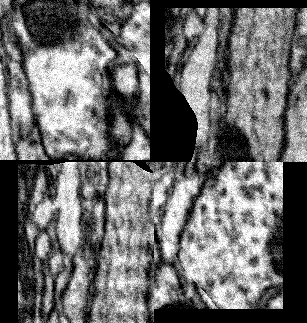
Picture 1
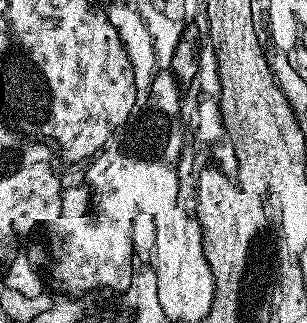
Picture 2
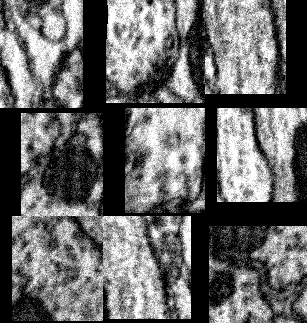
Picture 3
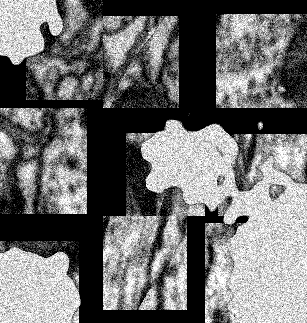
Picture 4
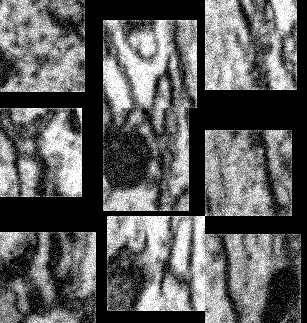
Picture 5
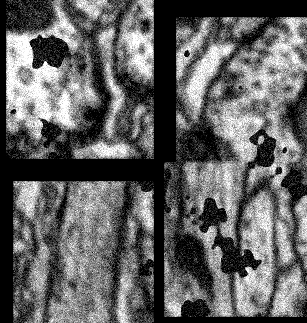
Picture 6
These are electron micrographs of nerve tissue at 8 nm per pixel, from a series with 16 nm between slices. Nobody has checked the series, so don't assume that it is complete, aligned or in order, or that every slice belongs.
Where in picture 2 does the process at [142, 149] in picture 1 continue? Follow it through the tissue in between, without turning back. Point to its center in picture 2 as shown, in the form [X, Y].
[21, 279]

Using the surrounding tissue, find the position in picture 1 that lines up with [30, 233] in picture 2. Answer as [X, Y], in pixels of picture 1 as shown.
[124, 102]

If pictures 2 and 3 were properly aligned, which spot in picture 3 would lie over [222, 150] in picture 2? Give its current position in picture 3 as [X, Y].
[205, 57]

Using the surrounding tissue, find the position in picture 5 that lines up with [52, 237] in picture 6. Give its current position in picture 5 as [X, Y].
[260, 47]

